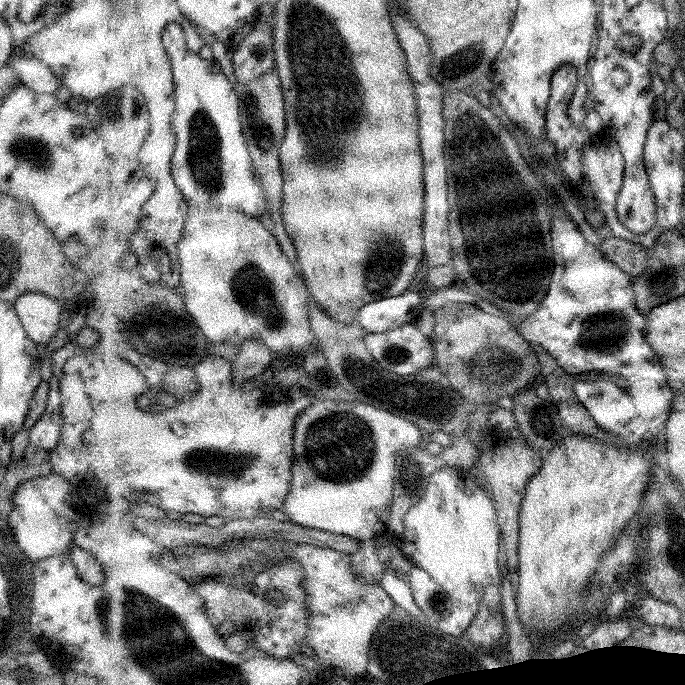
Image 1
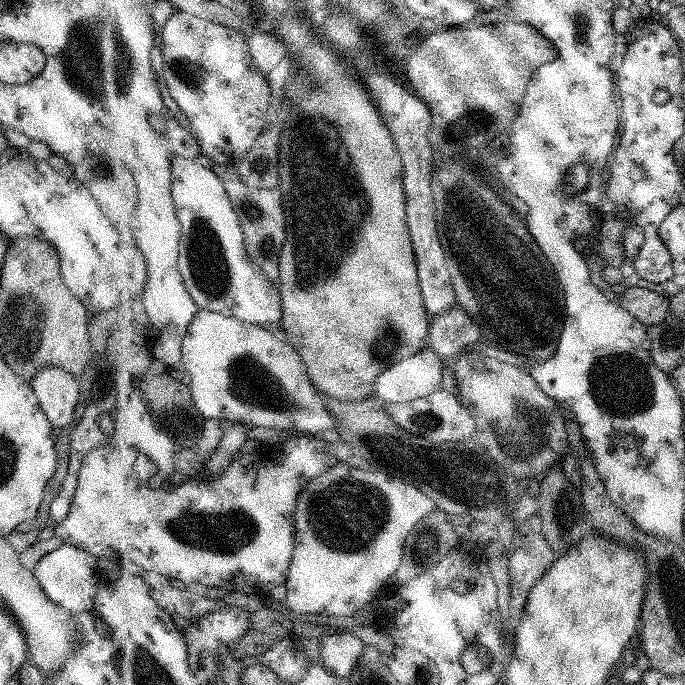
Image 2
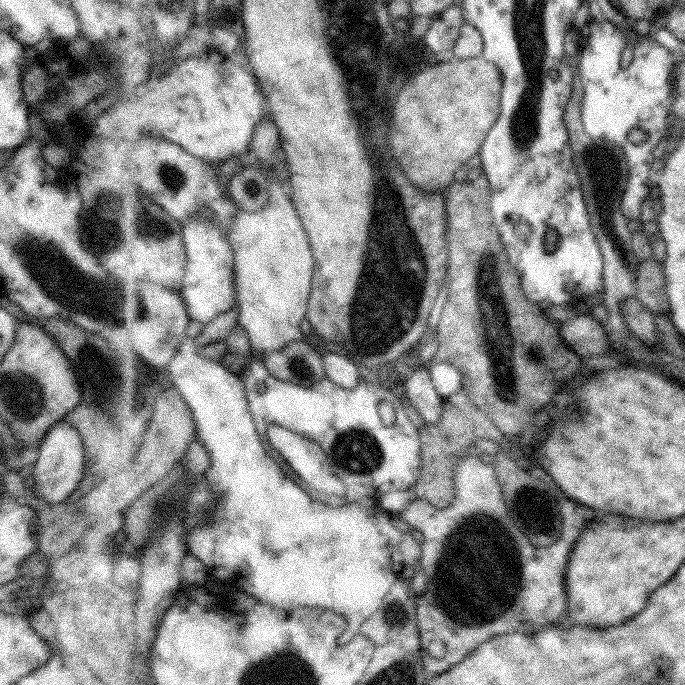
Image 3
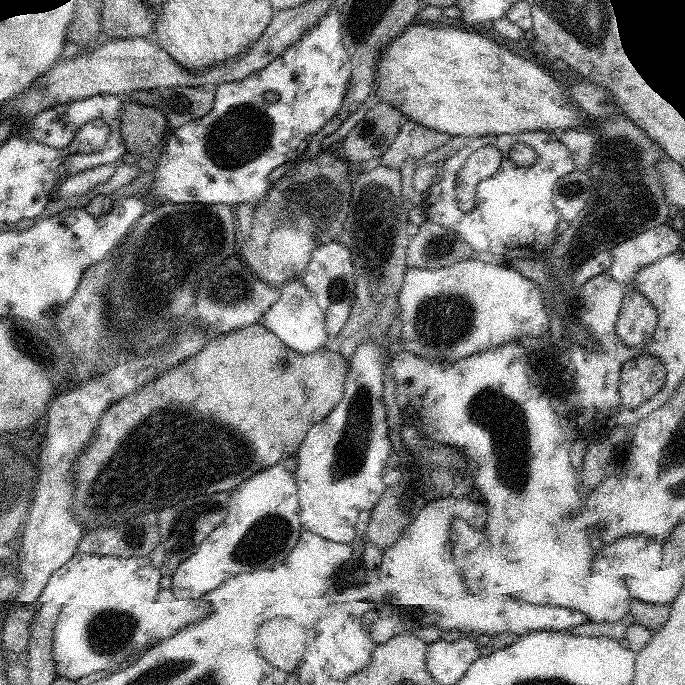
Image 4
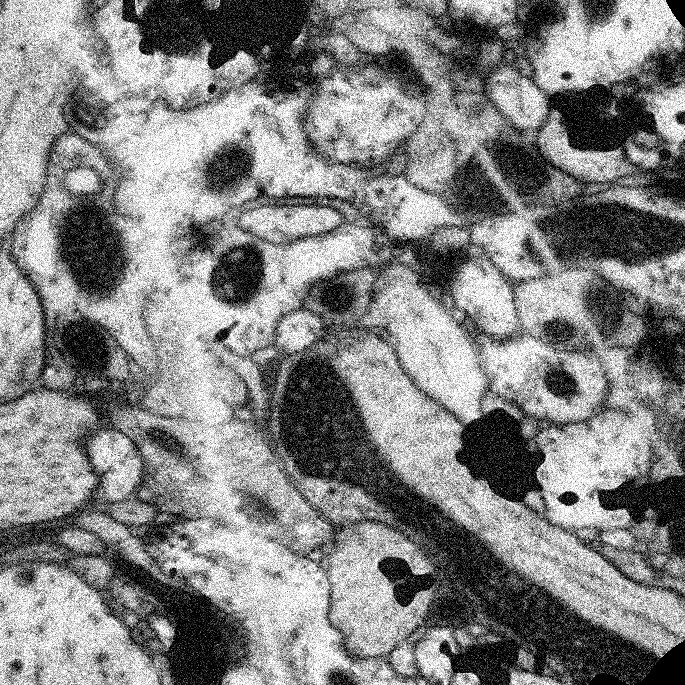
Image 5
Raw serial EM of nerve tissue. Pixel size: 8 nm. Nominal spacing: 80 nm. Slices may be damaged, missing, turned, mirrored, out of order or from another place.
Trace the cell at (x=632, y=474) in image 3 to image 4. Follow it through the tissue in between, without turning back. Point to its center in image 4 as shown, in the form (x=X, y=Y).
(x=227, y=12)

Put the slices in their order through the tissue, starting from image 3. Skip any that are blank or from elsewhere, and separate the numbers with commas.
3, 5, 1, 2, 4

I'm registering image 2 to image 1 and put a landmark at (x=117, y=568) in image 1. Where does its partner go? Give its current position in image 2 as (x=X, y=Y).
(x=129, y=629)

